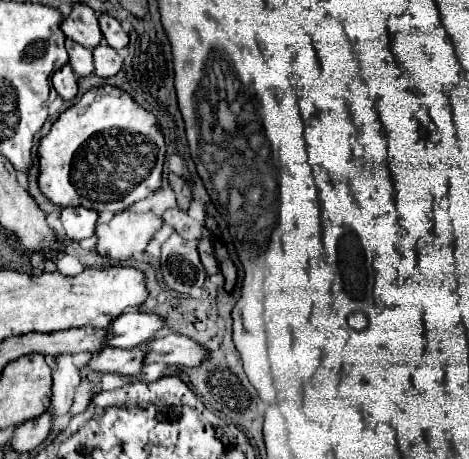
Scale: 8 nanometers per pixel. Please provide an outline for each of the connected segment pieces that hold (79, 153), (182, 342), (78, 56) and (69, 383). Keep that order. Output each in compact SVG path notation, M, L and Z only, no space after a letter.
M105 84L85 92L77 104L73 104L55 120L55 124L51 126L51 132L45 138L41 138L39 158L41 158L41 172L39 172L41 192L53 204L63 206L61 222L63 222L65 234L71 240L83 240L95 234L95 224L99 218L97 212L103 212L103 210L121 212L161 188L165 140L151 112L145 112L145 108L139 106L125 90Z
M167 334L163 338L149 342L147 348L149 350L147 350L145 364L163 362L163 364L195 368L201 362L209 360L209 350L203 348L203 344L183 334Z
M65 40L67 52L69 52L69 64L77 76L89 76L93 74L93 56L91 50L75 44L73 40Z
M59 354L55 360L57 366L53 372L53 396L49 410L53 412L53 416L61 416L69 412L81 376L79 376L79 368L73 364L71 354Z

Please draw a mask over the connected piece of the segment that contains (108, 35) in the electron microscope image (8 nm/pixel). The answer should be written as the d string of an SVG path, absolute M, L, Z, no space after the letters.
M101 14L99 16L99 26L101 26L101 32L107 40L107 44L115 50L121 50L129 44L129 34L123 30L123 26L109 14Z

